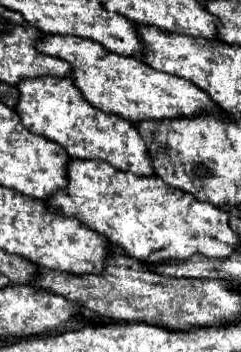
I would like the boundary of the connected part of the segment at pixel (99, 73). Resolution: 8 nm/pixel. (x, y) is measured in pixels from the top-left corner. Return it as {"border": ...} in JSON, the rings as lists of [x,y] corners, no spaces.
{"border":[[[44,36],[44,40],[38,40],[36,48],[42,54],[56,56],[70,64],[74,86],[78,86],[82,96],[94,108],[122,116],[130,122],[220,112],[220,108],[208,100],[206,92],[202,92],[198,86],[188,84],[184,78],[158,72],[134,56],[126,58],[114,52],[106,52],[106,48],[102,48],[102,44],[94,44],[94,40],[78,40],[76,36]]]}

